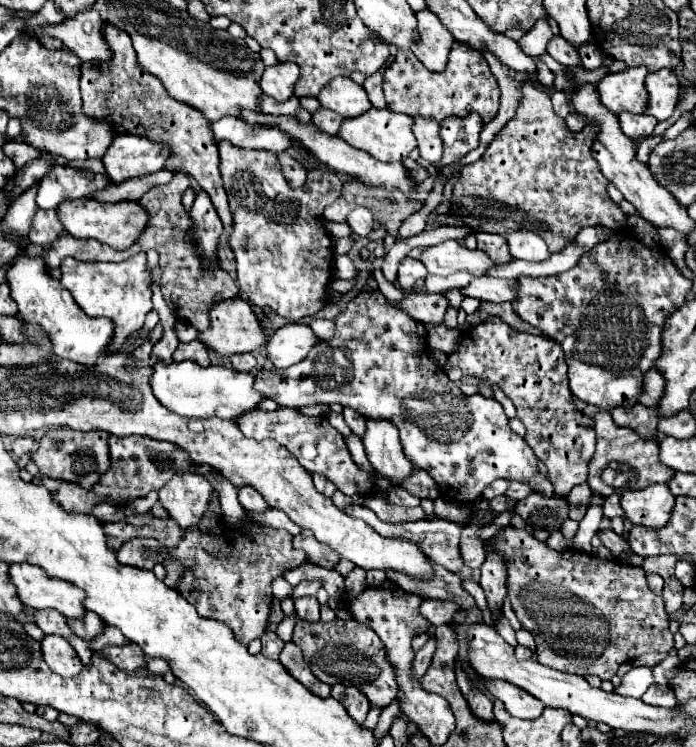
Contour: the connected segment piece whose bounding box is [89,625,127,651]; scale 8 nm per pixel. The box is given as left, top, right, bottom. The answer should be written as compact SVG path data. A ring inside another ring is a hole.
M105 625L105 631L101 635L97 635L97 639L93 639L93 643L89 643L89 647L93 651L99 651L105 645L123 645L123 643L127 643L125 635L121 635L121 631L117 631L117 627Z

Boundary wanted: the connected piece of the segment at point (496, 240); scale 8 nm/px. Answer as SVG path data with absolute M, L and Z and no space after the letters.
M477 233L477 249L485 251L495 263L509 263L509 245L505 243L505 237L491 235L491 233Z

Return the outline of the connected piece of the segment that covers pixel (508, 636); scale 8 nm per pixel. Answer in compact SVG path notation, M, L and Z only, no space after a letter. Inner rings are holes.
M500 613L499 622L495 626L496 631L509 643L511 646L516 647L518 644L516 637L515 637L515 631L511 627L509 621L505 618L504 614Z

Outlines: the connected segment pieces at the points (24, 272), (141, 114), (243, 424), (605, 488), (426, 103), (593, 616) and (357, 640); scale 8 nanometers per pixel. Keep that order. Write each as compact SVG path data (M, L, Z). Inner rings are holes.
M17 255L13 267L9 269L7 283L11 287L11 297L19 305L19 317L25 323L39 325L53 343L53 353L61 359L71 359L81 365L95 365L97 359L113 355L109 345L113 343L115 323L105 317L89 317L81 311L81 307L73 301L71 293L61 287L57 279L51 279L45 271L43 259L29 259L25 255Z
M105 23L103 27L105 43L109 51L113 51L109 63L105 67L93 67L93 63L81 65L81 97L83 97L83 113L91 119L101 119L111 123L117 135L135 133L139 137L147 137L153 143L171 147L171 155L165 163L167 171L183 171L197 179L203 191L209 193L217 215L223 221L223 235L219 241L219 263L222 268L236 280L236 262L234 253L227 244L229 233L232 231L231 211L228 195L225 195L221 173L219 173L219 155L217 141L213 139L213 131L209 131L209 121L193 107L179 103L169 97L165 85L155 77L137 67L137 55L133 51L129 35L125 31Z
M279 407L277 411L249 411L249 415L243 415L237 421L239 429L247 435L253 437L257 441L263 439L273 439L277 443L281 443L287 451L293 451L295 459L301 463L301 467L305 467L311 475L313 473L323 473L329 481L335 483L335 487L345 493L345 495L371 495L373 493L373 485L375 485L375 477L361 471L345 445L345 439L341 433L335 431L335 427L329 425L327 417L307 417L297 409L283 409Z
M587 407L583 413L595 421L593 429L597 433L597 451L587 465L589 467L587 483L589 483L591 491L607 497L607 495L623 493L629 489L645 489L647 485L667 483L673 477L673 469L665 467L659 461L657 439L655 441L643 441L631 429L617 427L613 423L609 411L599 411L599 409L595 411L595 407Z
M459 41L453 44L445 73L433 73L421 67L411 51L399 51L397 59L383 75L383 93L389 111L435 121L443 121L453 115L465 117L469 113L479 113L481 119L489 123L499 109L499 85L485 57Z
M515 527L497 533L495 549L507 561L507 595L521 625L535 637L535 659L541 665L611 679L625 657L619 649L661 651L665 655L673 649L665 601L649 589L641 567L623 565L623 561L621 565L619 561L599 561L595 555L575 549L559 553ZM597 649L605 651L599 655Z
M299 619L295 625L293 643L303 651L313 675L323 683L353 685L367 695L371 705L377 705L377 707L387 707L397 697L395 671L385 659L383 643L381 639L377 639L373 629L361 623L355 623L353 619L349 621L333 619L329 623L323 623L323 621L309 623Z

